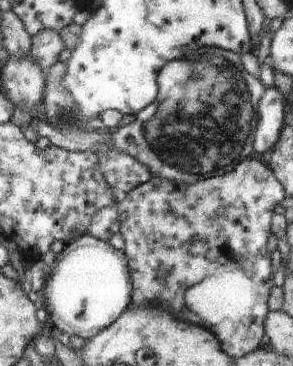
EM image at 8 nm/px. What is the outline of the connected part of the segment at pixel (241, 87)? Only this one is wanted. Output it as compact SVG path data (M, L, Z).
M201 46L193 57L167 62L157 74L157 86L156 100L142 108L133 122L119 129L94 131L79 128L66 133L53 128L44 119L37 118L23 130L32 137L45 136L53 146L69 151L91 151L98 154L115 148L145 164L152 177L159 176L163 180L181 184L193 184L204 178L225 174L243 160L254 156L250 139L259 122L257 110L265 86L242 68L241 55L213 46Z

